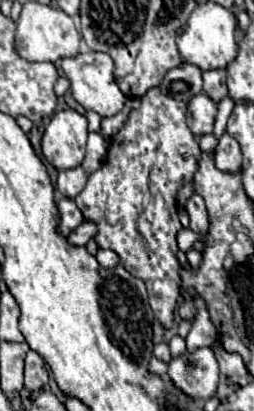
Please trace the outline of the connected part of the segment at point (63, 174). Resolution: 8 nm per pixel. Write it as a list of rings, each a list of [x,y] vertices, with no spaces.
[[[76,167],[76,169],[68,169],[68,171],[60,171],[58,175],[58,183],[56,183],[56,189],[64,195],[64,197],[70,197],[74,199],[82,189],[84,189],[84,183],[86,183],[88,175],[82,167]]]

